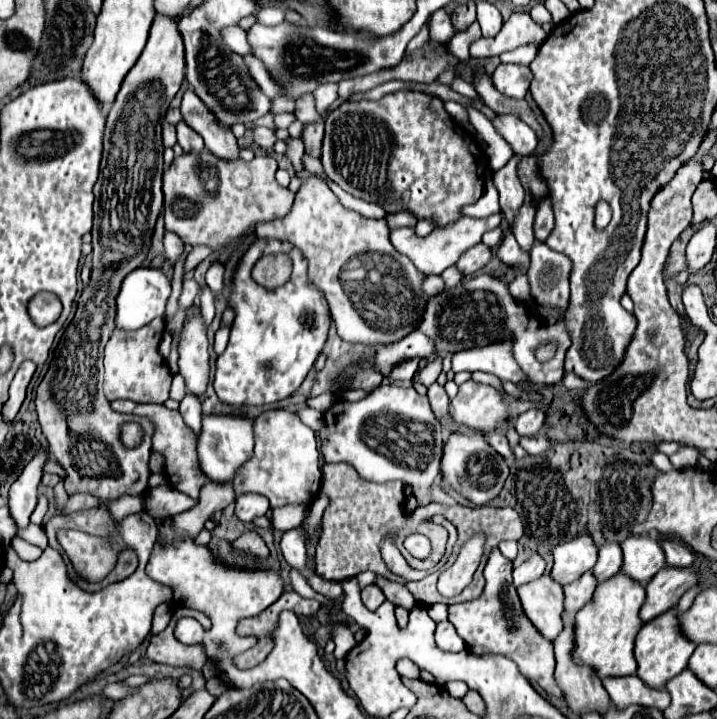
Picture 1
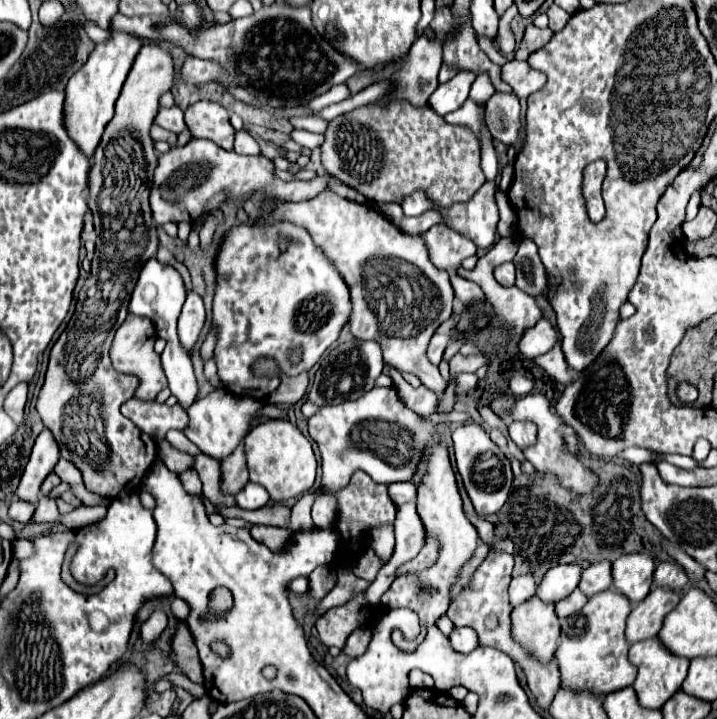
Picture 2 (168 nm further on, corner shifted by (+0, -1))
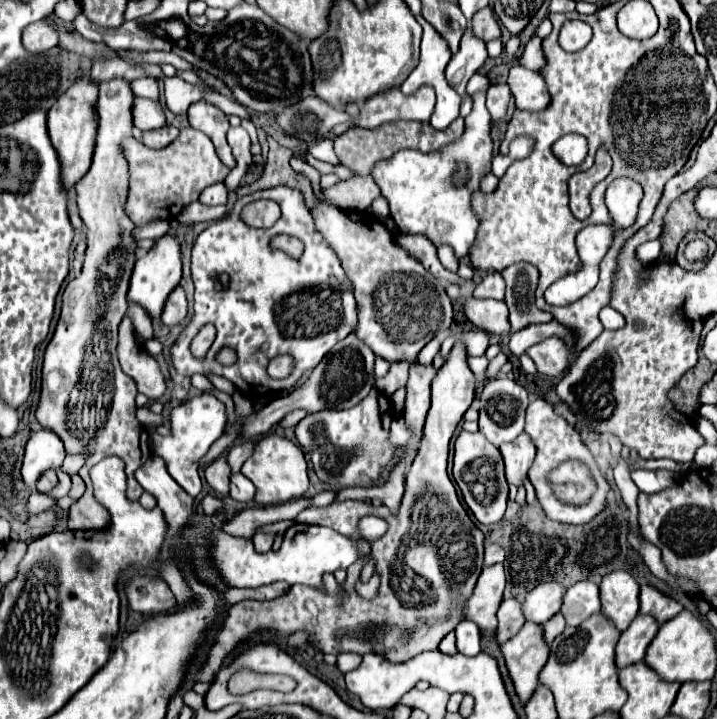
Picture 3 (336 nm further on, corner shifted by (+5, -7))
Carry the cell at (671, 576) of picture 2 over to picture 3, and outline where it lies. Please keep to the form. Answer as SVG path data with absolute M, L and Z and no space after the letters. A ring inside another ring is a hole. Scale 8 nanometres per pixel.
M644 585L640 589L640 613L642 615L652 615L658 621L658 625L670 621L680 611L682 611L682 605L680 603L676 603L672 597L662 595L654 587Z

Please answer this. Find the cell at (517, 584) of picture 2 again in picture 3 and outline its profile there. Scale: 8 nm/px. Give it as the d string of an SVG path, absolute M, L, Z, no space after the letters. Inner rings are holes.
M504 599L500 609L498 609L498 629L496 629L496 643L502 645L510 637L514 637L522 625L524 625L524 615L522 615L522 605L516 599Z

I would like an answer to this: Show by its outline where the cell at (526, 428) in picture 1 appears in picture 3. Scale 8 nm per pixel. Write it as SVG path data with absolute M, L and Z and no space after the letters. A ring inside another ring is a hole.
M522 433L514 441L502 443L500 453L504 457L508 483L516 485L516 487L522 487L524 479L526 479L526 473L528 473L532 461L534 461L534 455L536 455L530 437Z

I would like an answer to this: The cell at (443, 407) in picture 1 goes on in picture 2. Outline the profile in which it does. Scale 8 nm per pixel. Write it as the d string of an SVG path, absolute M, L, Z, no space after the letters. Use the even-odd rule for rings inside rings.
M321 191L317 197L301 203L277 203L273 213L265 219L263 227L275 225L279 221L289 221L297 227L307 229L315 245L327 255L327 259L331 259L331 263L335 263L335 269L339 271L339 275L343 275L347 287L351 287L353 309L347 323L351 335L359 341L379 343L387 365L395 367L397 371L415 373L427 389L437 393L437 397L443 397L447 381L439 375L439 369L429 363L425 351L435 329L453 313L453 289L447 271L431 265L423 239L401 233L389 219L385 219L385 215L379 215L379 211L375 211L371 205L347 201L333 191Z

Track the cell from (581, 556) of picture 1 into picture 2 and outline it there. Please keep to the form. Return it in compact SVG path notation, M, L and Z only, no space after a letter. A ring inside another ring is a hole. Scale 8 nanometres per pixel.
M581 561L555 565L551 571L545 573L541 585L537 587L537 595L547 603L557 603L565 599L579 585L581 573L583 573Z

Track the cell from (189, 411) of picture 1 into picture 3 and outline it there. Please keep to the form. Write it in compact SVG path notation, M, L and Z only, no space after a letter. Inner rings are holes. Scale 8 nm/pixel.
M164 235L160 237L154 247L136 261L134 265L134 273L130 277L130 291L128 291L128 299L142 305L150 317L160 317L162 315L162 307L166 303L166 297L170 295L170 291L180 283L182 277L182 261L180 261L180 241L176 239L176 235Z

